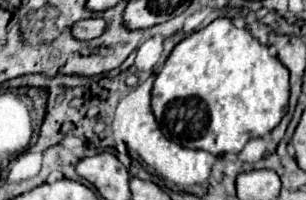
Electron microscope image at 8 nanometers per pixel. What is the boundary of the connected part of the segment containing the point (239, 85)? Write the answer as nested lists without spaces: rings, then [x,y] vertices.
[[[216,18],[174,46],[168,60],[156,74],[152,86],[152,112],[168,140],[184,148],[224,156],[226,152],[238,154],[248,140],[270,134],[280,124],[284,110],[288,108],[288,96],[288,68],[276,56],[270,56],[268,48],[262,46],[248,28],[234,24],[232,18]]]

